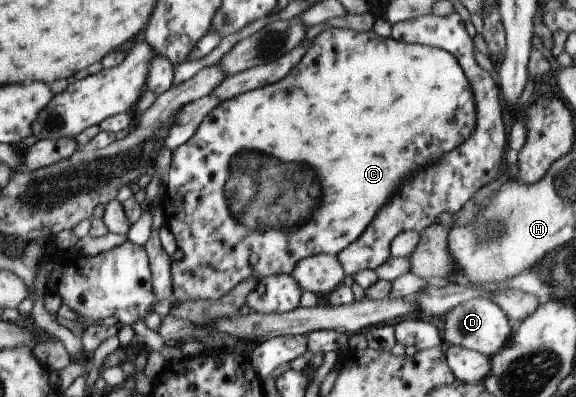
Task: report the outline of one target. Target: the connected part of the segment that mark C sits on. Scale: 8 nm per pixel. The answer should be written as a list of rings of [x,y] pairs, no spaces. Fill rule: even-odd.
[[[326,27],[306,47],[302,61],[294,67],[291,73],[276,83],[247,91],[242,95],[220,102],[220,105],[216,105],[210,113],[204,116],[194,135],[172,154],[168,184],[162,206],[166,214],[165,225],[174,235],[178,251],[183,253],[183,258],[180,261],[171,263],[172,298],[183,302],[197,299],[216,301],[235,291],[239,283],[250,279],[250,277],[259,280],[273,275],[290,275],[295,265],[305,257],[318,254],[337,256],[340,251],[364,233],[366,227],[376,217],[376,213],[398,193],[400,185],[404,185],[408,179],[412,179],[424,167],[434,165],[448,151],[462,145],[474,131],[474,125],[476,125],[476,103],[474,103],[474,93],[470,87],[470,81],[466,79],[464,70],[460,67],[456,57],[450,55],[445,49],[424,44],[402,43],[392,37],[378,36],[373,29],[367,32],[355,32],[351,28]],[[282,161],[310,163],[312,167],[318,167],[318,171],[324,175],[322,187],[320,187],[320,181],[318,181],[316,171],[312,167],[298,165],[298,163],[282,163]],[[270,197],[278,199],[278,203],[280,203],[280,207],[284,207],[284,211],[278,211],[278,209],[274,211]]]

